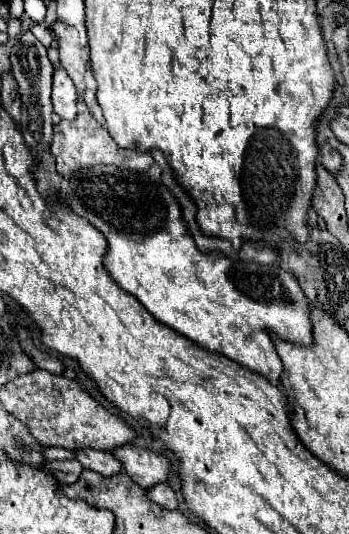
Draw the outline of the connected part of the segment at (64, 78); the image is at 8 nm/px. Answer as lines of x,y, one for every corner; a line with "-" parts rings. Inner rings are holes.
56,67
54,69
54,83
52,83
52,103
54,103
54,113
60,115
66,121
74,121
77,117
78,96
74,81
66,73
66,69

